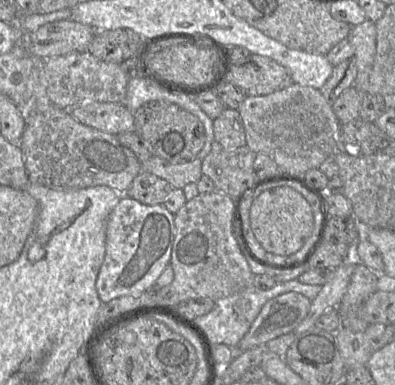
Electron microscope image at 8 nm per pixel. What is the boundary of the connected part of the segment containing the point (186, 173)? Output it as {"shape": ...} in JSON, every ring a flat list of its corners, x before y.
{"shape":[[151,156,141,163,141,172,153,174,167,181,173,189,183,189,187,184,197,183,202,174,201,159,187,163,171,163,157,156]]}

